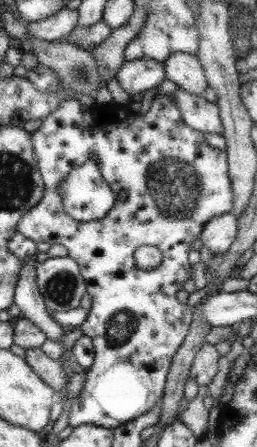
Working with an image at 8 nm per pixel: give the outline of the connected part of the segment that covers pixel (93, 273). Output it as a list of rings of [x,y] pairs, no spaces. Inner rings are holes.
[[[67,94],[66,98],[61,100],[61,103],[51,112],[41,119],[41,123],[37,128],[30,133],[33,150],[33,158],[37,164],[40,178],[44,183],[44,192],[42,198],[30,210],[27,210],[21,215],[17,222],[16,231],[27,239],[33,240],[35,243],[45,241],[49,244],[59,244],[66,249],[66,256],[76,261],[79,273],[85,282],[85,289],[89,299],[91,299],[90,308],[87,310],[85,321],[78,327],[82,335],[86,335],[93,346],[94,359],[90,368],[87,368],[83,385],[79,389],[79,393],[75,395],[69,411],[67,411],[67,423],[71,428],[78,426],[93,425],[96,427],[108,428],[113,431],[119,426],[124,426],[125,423],[133,422],[141,415],[147,414],[152,410],[164,396],[164,383],[167,381],[169,367],[172,366],[172,360],[176,356],[177,345],[181,345],[188,335],[187,327],[192,321],[192,308],[188,305],[181,305],[181,302],[176,298],[176,293],[181,289],[181,283],[191,277],[191,265],[187,263],[187,253],[191,249],[191,243],[199,237],[201,231],[204,230],[204,225],[212,218],[218,215],[229,213],[232,210],[232,188],[231,181],[227,179],[228,163],[225,163],[225,151],[221,149],[213,149],[210,147],[203,134],[194,128],[190,128],[183,120],[180,114],[180,108],[177,107],[176,100],[172,100],[171,94],[155,94],[149,109],[144,115],[132,112],[127,105],[117,106],[115,103],[108,103],[102,105],[83,106],[77,99],[73,98],[71,94]],[[93,158],[97,162],[97,167],[100,169],[102,178],[107,182],[107,185],[112,189],[114,195],[114,204],[109,211],[100,220],[91,220],[88,222],[79,222],[71,219],[63,210],[60,204],[60,196],[58,195],[57,184],[73,169],[83,165],[85,161]],[[141,245],[155,246],[161,252],[160,264],[155,269],[143,271],[137,269],[134,265],[133,252]]]

